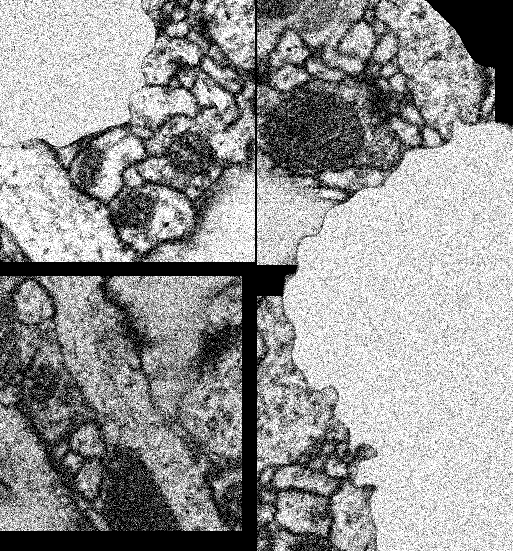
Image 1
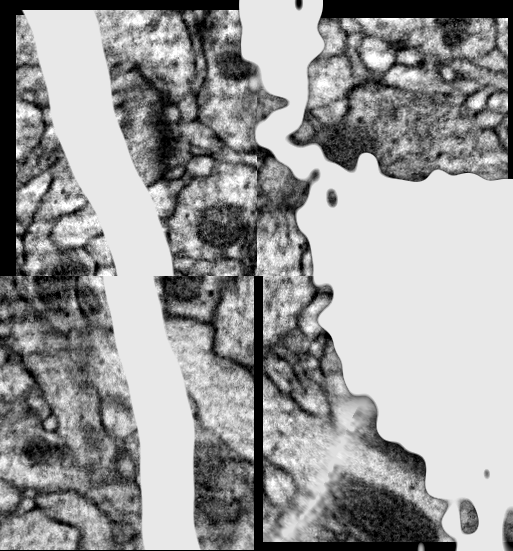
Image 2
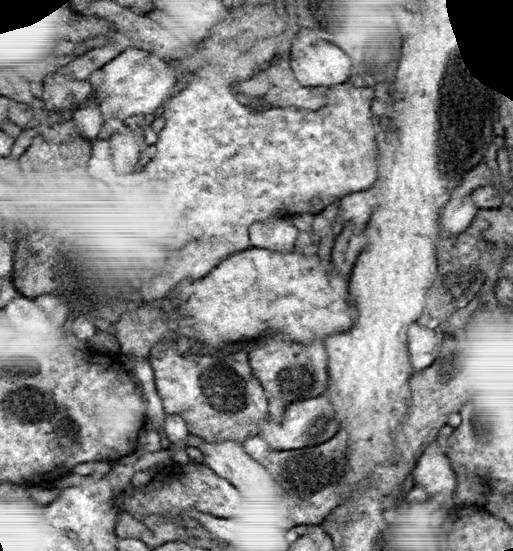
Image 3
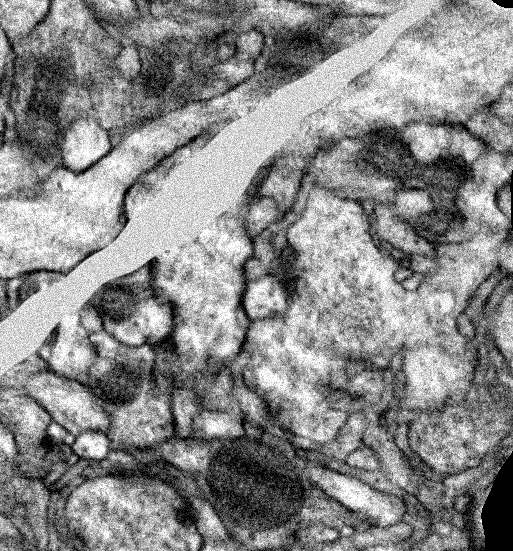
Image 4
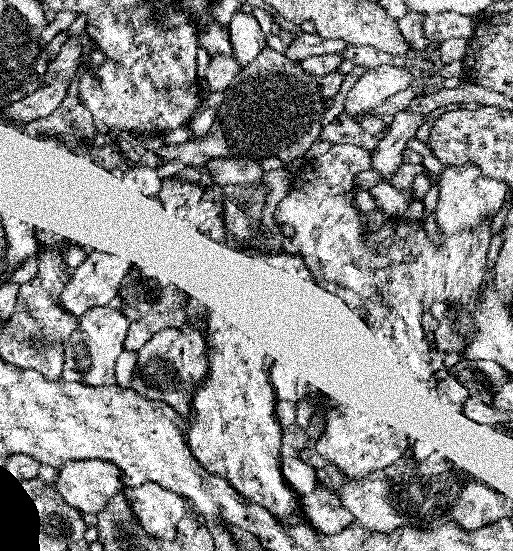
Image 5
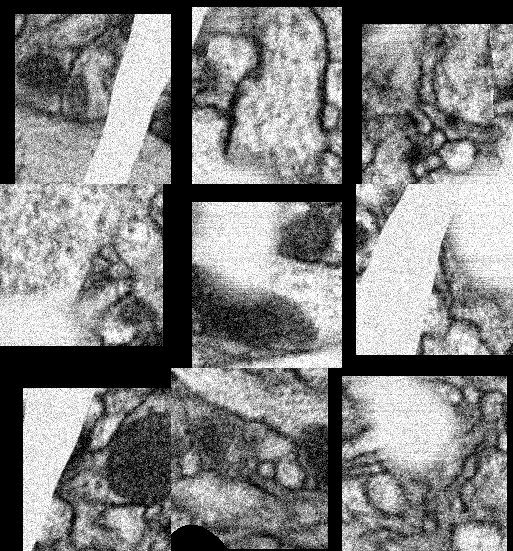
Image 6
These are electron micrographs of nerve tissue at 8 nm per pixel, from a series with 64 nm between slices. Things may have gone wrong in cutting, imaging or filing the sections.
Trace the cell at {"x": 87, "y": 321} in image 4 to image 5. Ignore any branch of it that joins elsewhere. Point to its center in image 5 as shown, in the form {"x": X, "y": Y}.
{"x": 125, "y": 370}

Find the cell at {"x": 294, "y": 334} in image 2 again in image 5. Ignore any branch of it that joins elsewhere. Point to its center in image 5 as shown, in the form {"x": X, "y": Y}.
{"x": 285, "y": 412}

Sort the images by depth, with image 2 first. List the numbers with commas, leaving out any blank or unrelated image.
2, 3, 1, 6, 4, 5

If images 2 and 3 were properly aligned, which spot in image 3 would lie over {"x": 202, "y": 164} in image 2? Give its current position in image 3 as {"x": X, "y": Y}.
{"x": 174, "y": 431}

